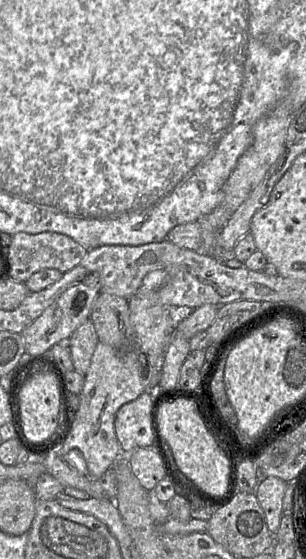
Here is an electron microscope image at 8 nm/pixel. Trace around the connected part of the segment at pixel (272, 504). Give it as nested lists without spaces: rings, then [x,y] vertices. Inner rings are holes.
[[[267,477],[259,481],[255,495],[262,507],[269,531],[276,534],[282,518],[282,502],[287,482],[278,477]]]

